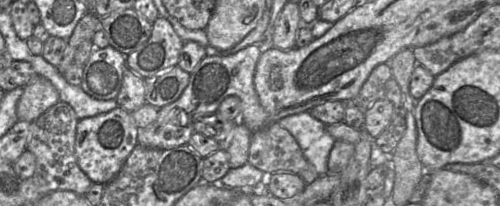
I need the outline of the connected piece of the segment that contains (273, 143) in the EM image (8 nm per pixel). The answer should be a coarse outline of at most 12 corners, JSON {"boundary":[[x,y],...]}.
{"boundary":[[279,122],[252,133],[248,163],[266,175],[319,177]]}

